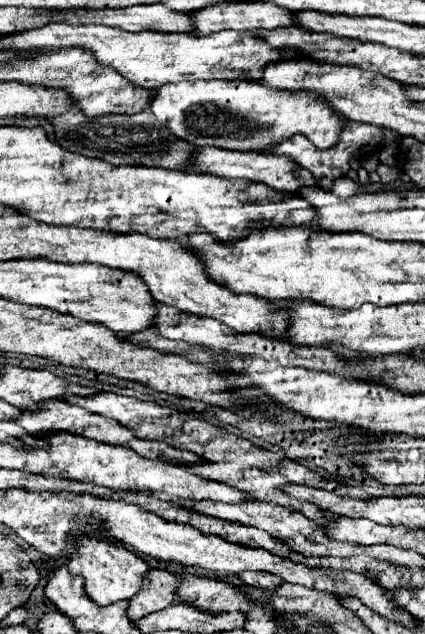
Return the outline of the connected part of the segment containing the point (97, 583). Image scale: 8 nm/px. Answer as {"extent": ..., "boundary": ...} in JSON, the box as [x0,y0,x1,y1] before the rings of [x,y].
{"extent":[67,535,149,605],"boundary":[[[89,535],[77,537],[69,557],[71,557],[67,563],[69,571],[83,577],[83,587],[97,605],[111,605],[115,601],[133,597],[141,589],[143,575],[149,569],[149,565],[137,553],[125,549],[123,545],[115,545],[105,537],[89,537]]]}

